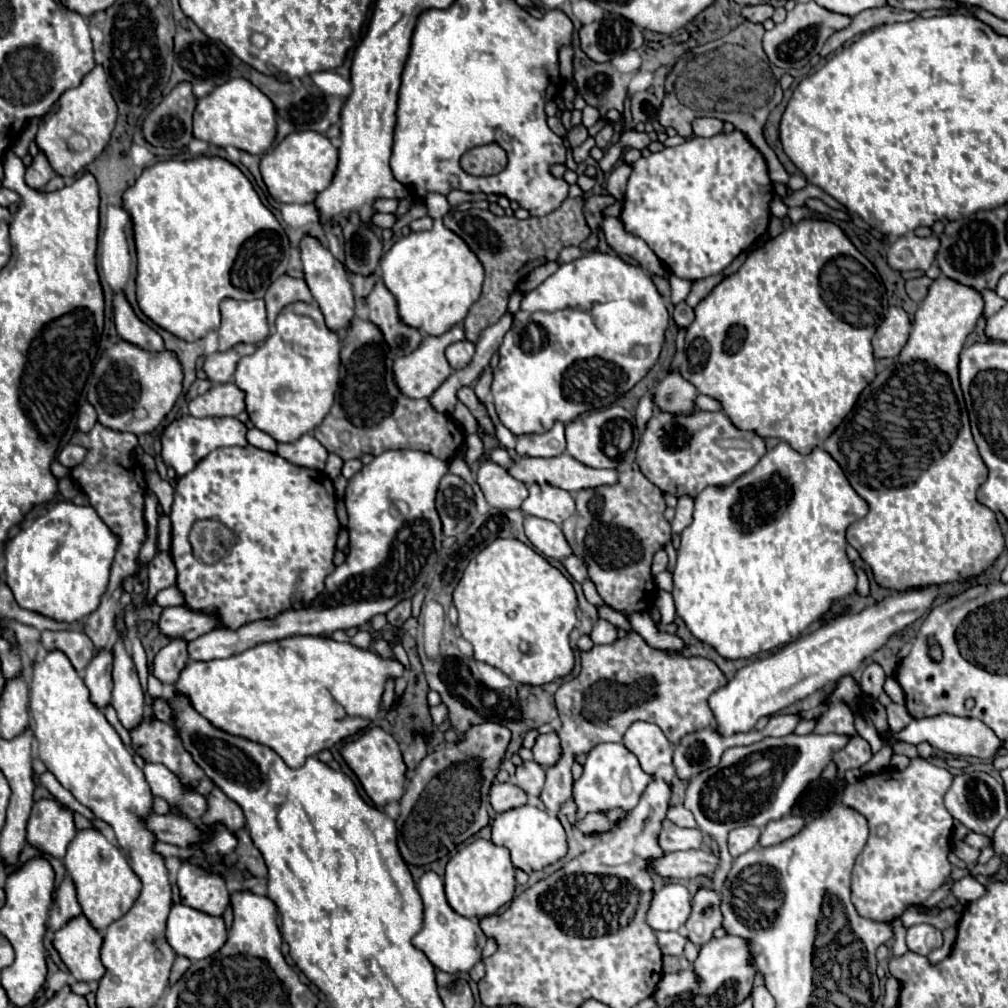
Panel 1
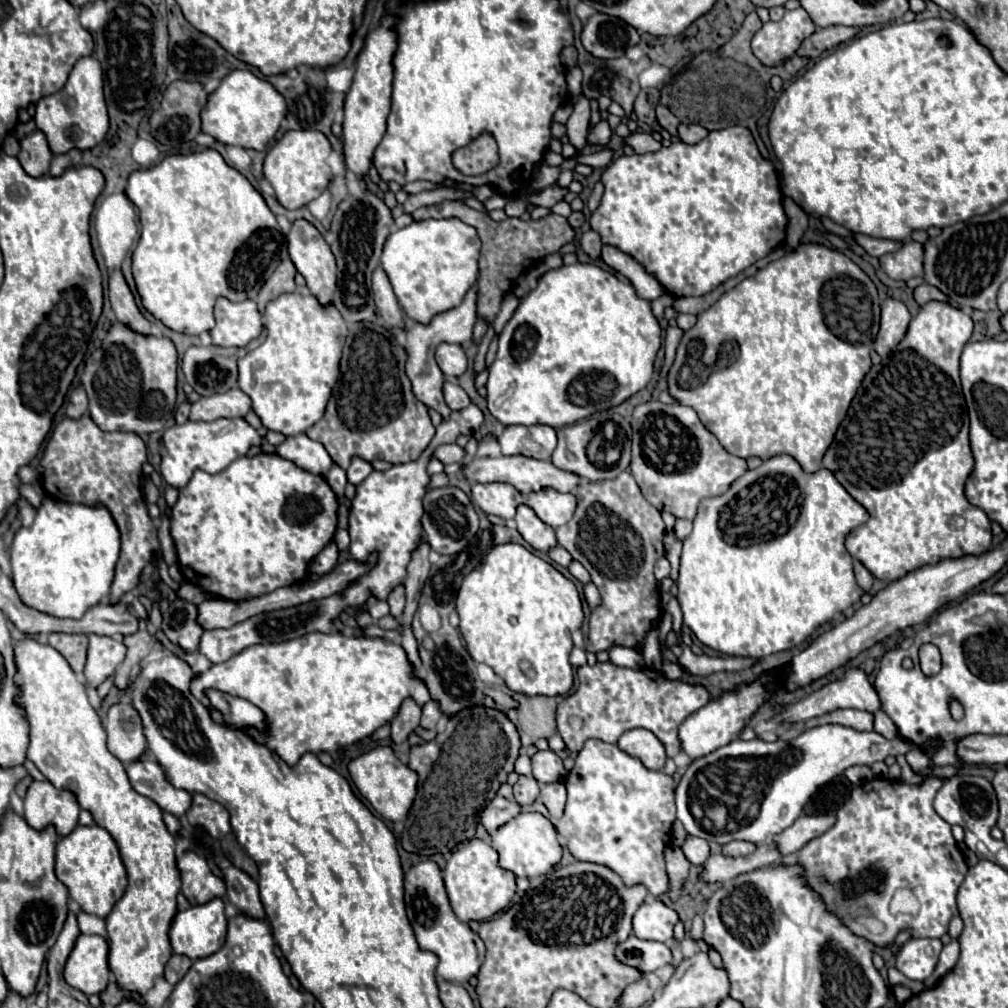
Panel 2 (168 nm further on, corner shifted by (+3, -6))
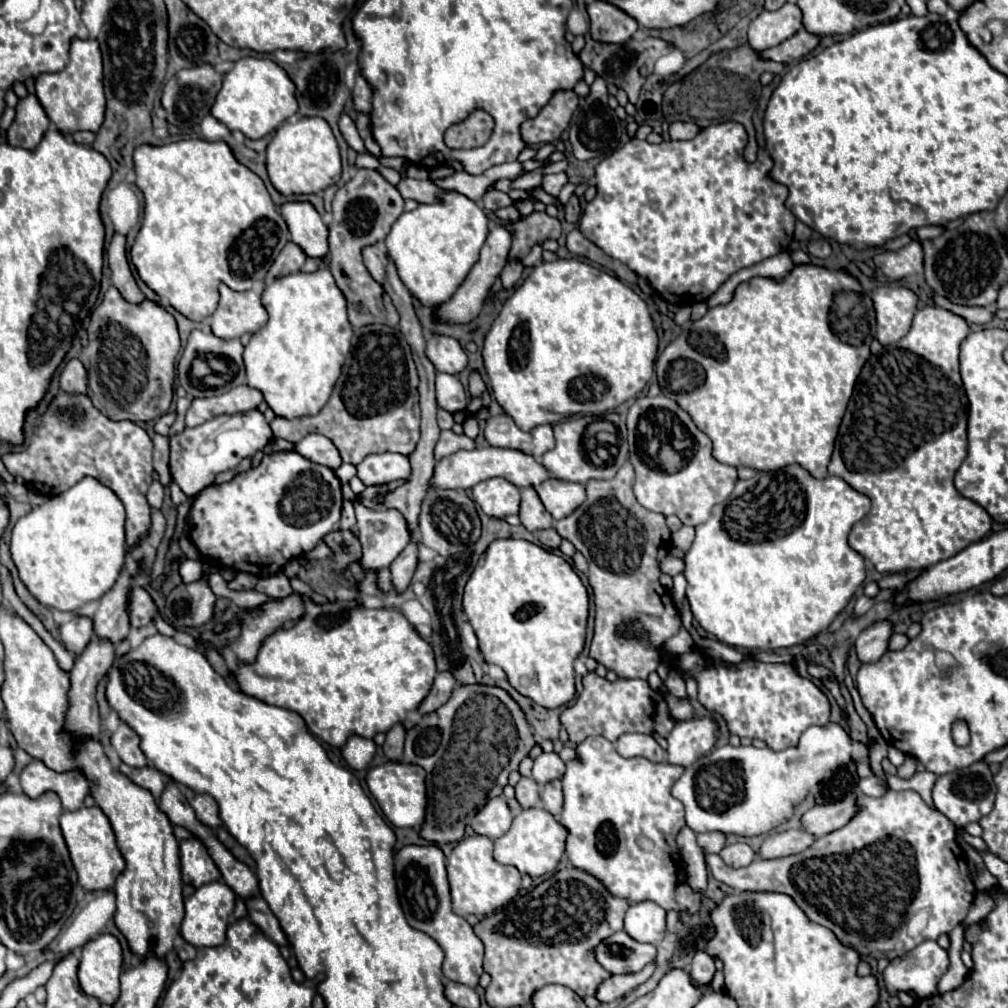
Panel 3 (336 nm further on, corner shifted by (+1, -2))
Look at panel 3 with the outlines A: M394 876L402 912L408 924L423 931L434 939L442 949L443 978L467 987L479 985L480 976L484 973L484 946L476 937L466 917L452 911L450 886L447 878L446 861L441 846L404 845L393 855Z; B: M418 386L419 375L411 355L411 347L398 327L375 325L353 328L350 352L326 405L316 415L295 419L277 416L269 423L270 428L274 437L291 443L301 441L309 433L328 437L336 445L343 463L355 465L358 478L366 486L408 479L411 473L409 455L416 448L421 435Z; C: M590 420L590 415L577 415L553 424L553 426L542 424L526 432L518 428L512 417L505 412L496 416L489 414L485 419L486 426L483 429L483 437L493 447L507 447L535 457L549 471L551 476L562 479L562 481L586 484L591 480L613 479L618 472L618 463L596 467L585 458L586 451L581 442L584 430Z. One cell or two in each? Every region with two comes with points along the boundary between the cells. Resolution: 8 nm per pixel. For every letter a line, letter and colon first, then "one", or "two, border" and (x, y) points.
A: one
B: two, border (408, 456), (392, 451), (372, 453), (355, 465)
C: two, border (552, 426), (554, 445), (540, 460)

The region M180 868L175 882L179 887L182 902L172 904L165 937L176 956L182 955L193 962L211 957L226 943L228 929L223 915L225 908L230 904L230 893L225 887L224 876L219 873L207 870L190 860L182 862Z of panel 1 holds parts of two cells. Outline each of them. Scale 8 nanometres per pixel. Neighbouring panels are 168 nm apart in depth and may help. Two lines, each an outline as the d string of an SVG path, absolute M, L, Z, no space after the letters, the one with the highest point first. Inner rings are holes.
M187 860L181 863L175 879L182 905L213 916L223 916L230 904L224 876Z
M182 902L172 904L166 923L165 937L167 943L174 949L176 956L182 955L192 962L217 953L226 943L228 929L223 916L213 916L197 909L182 905Z

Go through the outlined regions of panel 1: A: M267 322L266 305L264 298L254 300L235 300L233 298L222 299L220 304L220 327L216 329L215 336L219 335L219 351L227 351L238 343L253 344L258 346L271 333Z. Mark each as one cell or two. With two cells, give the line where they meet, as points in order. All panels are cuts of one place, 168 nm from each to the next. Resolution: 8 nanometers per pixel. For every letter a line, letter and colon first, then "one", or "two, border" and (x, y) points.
A: one

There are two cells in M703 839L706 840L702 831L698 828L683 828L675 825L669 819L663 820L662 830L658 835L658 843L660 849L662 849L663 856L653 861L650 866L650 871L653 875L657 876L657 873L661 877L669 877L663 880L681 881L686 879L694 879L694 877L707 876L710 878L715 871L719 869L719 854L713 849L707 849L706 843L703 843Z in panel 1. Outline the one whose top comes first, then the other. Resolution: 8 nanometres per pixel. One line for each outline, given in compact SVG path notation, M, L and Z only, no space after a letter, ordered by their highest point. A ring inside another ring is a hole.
M669 819L663 820L662 830L658 835L660 849L666 854L705 847L703 839L706 840L706 837L698 828L679 827Z
M708 846L700 849L690 849L687 851L676 851L666 854L653 861L650 871L653 875L657 873L661 877L669 877L663 880L681 881L694 879L694 877L707 876L710 878L719 869L719 854Z

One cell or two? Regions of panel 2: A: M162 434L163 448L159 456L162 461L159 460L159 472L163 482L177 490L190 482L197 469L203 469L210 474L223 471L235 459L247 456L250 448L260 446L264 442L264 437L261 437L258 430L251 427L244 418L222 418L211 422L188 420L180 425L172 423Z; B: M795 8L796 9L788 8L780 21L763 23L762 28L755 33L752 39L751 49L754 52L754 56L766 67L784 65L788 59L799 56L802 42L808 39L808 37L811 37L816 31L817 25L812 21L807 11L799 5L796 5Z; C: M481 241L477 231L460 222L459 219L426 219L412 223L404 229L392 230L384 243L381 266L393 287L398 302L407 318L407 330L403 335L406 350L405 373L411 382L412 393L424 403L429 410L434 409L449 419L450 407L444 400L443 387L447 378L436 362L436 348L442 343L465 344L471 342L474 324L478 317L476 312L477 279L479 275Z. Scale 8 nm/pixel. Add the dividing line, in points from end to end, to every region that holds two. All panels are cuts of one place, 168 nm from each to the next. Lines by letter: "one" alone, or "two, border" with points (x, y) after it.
A: one
B: one
C: two, border (475, 285), (465, 293), (456, 306), (439, 312), (426, 324), (407, 320)

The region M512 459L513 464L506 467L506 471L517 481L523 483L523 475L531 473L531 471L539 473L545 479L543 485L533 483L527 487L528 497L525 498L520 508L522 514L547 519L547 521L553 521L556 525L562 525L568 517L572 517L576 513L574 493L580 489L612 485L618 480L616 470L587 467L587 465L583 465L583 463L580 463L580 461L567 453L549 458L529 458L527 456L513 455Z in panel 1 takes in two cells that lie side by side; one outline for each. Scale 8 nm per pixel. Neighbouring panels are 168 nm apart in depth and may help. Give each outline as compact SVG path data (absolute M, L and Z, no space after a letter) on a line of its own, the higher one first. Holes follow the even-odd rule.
M567 453L549 458L529 458L527 456L513 455L513 464L506 467L517 481L523 483L525 473L539 473L545 482L576 493L580 489L612 485L618 480L618 472L611 469L587 467Z
M546 482L543 485L533 483L528 487L528 497L521 504L522 514L533 515L556 525L562 525L568 517L576 513L572 493L554 487Z

